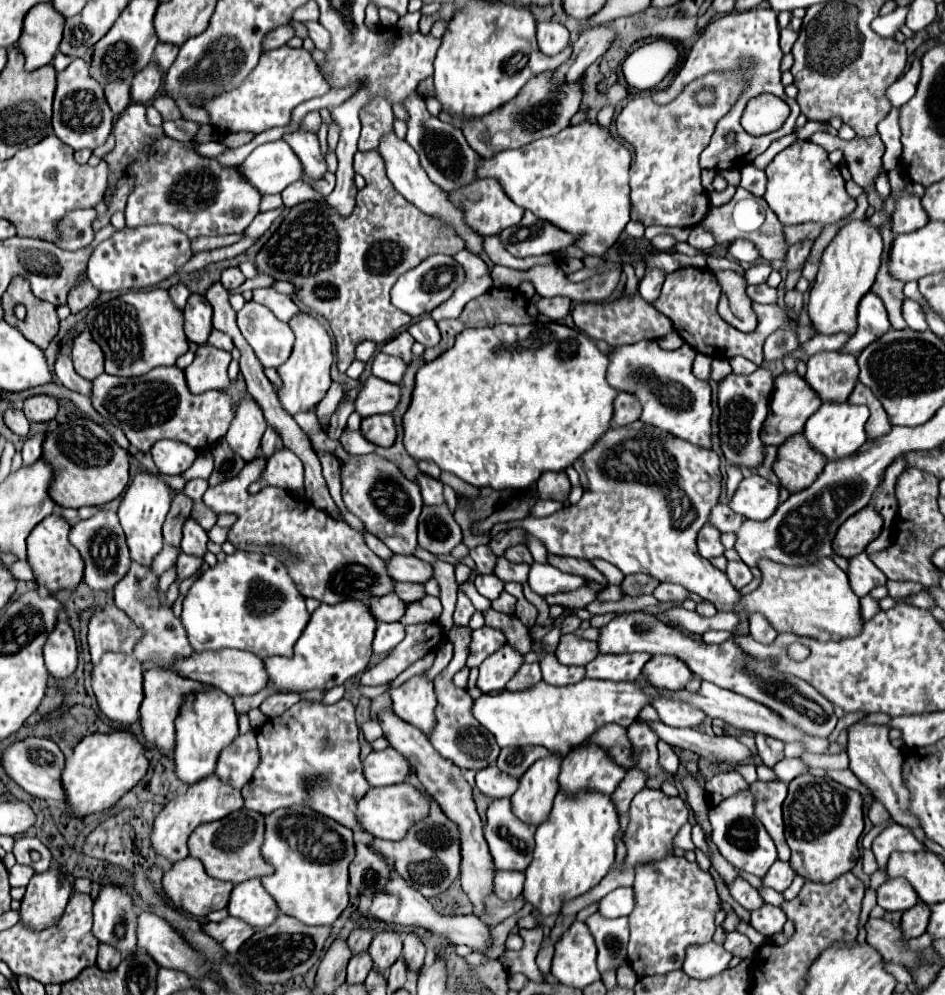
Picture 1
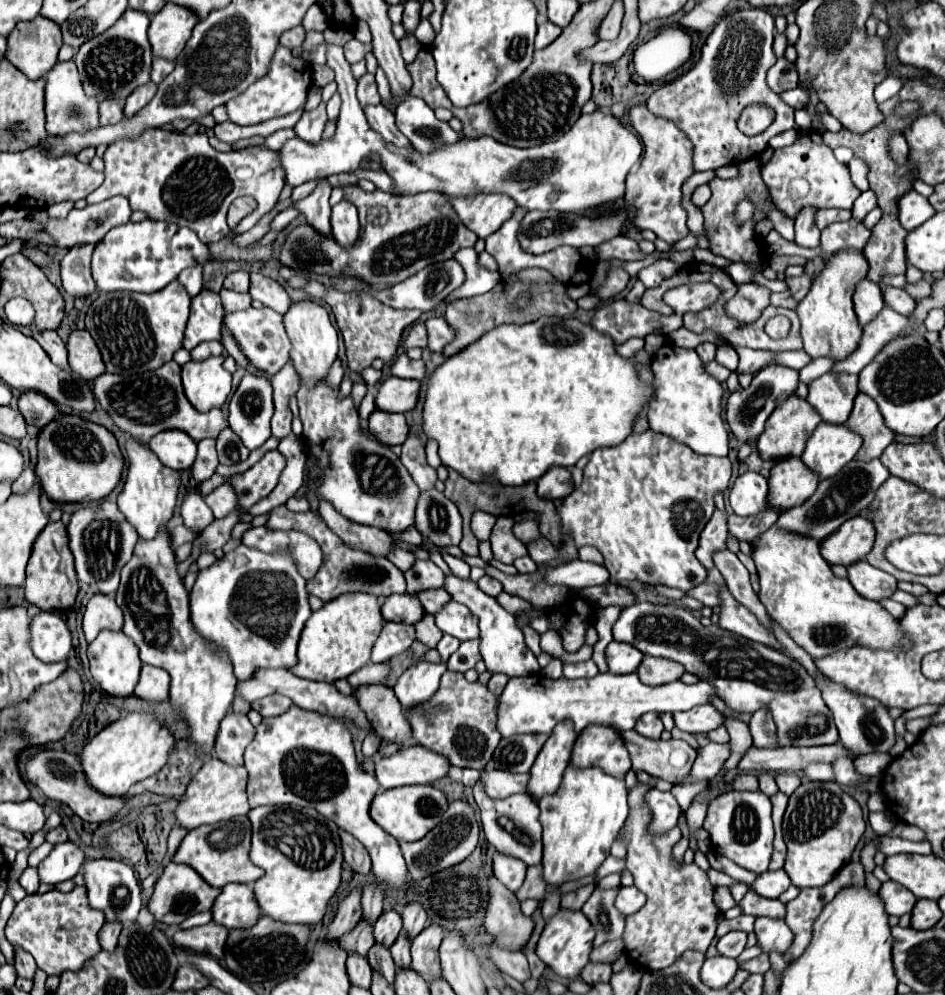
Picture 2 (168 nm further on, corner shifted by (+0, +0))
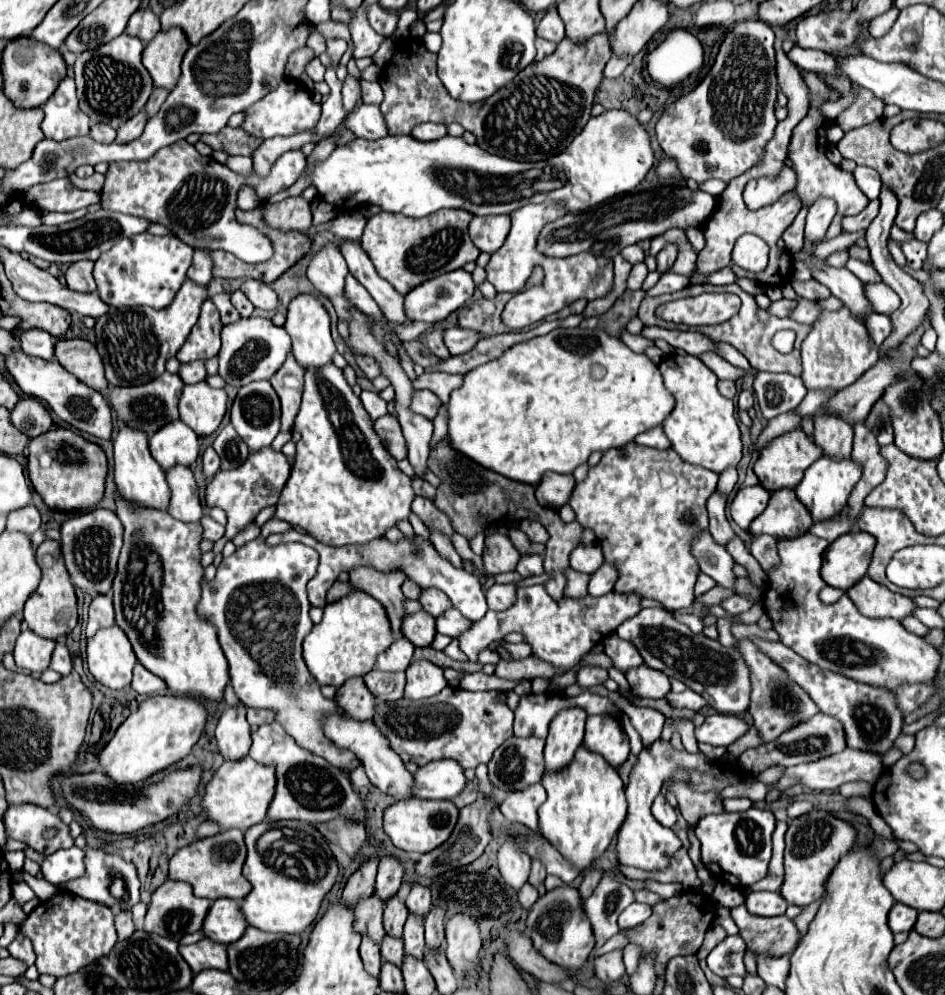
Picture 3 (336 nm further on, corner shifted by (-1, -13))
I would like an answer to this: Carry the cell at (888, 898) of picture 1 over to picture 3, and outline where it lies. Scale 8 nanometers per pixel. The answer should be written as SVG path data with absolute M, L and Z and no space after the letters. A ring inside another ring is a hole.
M897 902L889 912L889 928L891 932L909 932L913 930L917 920L917 910Z

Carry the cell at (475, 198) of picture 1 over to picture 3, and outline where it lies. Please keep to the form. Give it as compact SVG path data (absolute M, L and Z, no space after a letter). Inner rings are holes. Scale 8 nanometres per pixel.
M475 216L469 224L469 236L481 252L493 254L499 250L509 234L509 216Z

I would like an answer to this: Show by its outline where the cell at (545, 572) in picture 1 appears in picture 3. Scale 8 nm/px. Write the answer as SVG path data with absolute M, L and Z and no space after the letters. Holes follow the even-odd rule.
M603 562L601 568L591 574L589 594L591 596L603 596L603 594L607 594L607 592L613 590L615 582L617 582L617 568L613 568L613 564Z

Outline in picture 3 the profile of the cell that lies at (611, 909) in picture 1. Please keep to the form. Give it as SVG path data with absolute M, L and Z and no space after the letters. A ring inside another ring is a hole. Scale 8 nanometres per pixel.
M633 902L631 906L627 906L621 912L621 916L619 916L619 928L635 928L635 926L643 924L649 916L651 916L651 906L649 904Z

